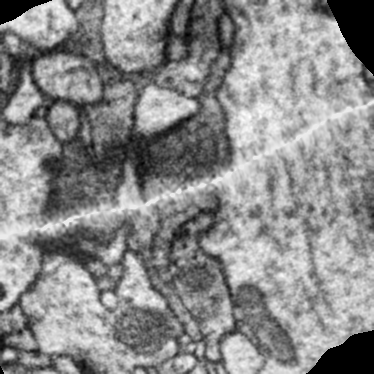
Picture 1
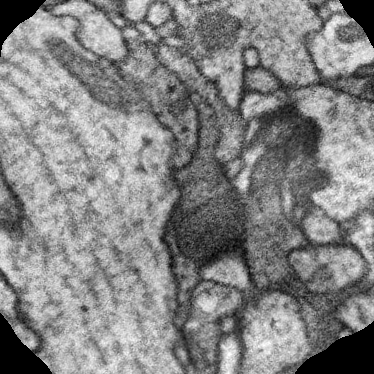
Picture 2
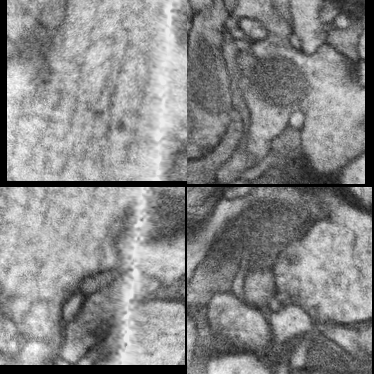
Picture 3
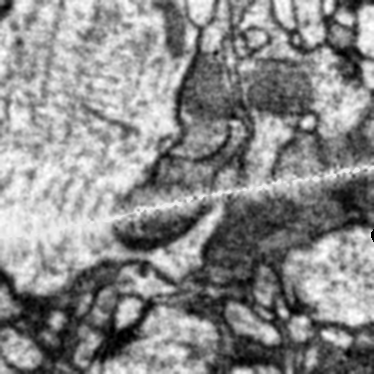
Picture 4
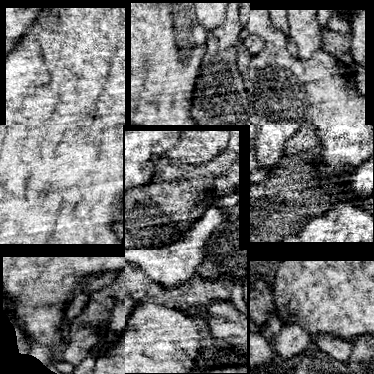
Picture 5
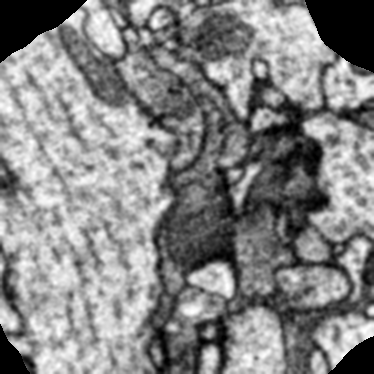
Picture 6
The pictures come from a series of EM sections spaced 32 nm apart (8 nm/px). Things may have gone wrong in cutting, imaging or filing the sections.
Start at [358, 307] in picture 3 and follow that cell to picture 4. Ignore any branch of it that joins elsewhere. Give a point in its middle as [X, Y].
[352, 278]

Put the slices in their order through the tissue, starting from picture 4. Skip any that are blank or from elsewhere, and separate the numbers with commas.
4, 5, 3, 1, 6, 2

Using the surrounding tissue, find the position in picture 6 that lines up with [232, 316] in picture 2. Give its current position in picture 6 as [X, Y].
[217, 324]

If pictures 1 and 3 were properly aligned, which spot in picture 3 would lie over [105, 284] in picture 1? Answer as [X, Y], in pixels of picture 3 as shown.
[292, 134]

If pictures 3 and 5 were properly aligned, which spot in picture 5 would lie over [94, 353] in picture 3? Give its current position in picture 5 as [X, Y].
[95, 351]

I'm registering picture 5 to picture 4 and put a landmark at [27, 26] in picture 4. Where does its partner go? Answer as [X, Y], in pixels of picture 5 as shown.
[50, 38]

